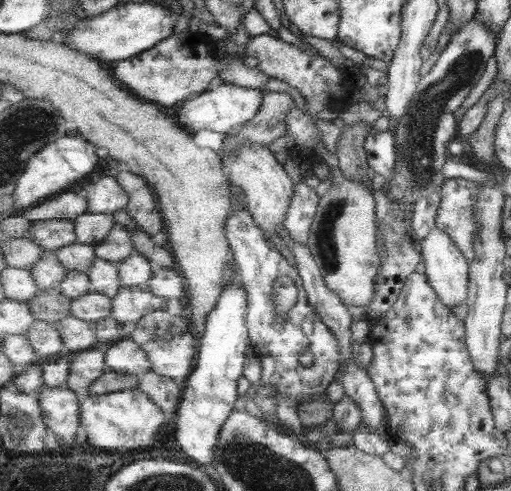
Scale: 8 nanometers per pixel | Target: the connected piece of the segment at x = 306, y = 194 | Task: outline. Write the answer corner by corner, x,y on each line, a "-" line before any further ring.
303,180
297,184
294,202
285,227
290,231
291,237
302,245
310,246
312,227
314,227
322,199
316,188
303,183

